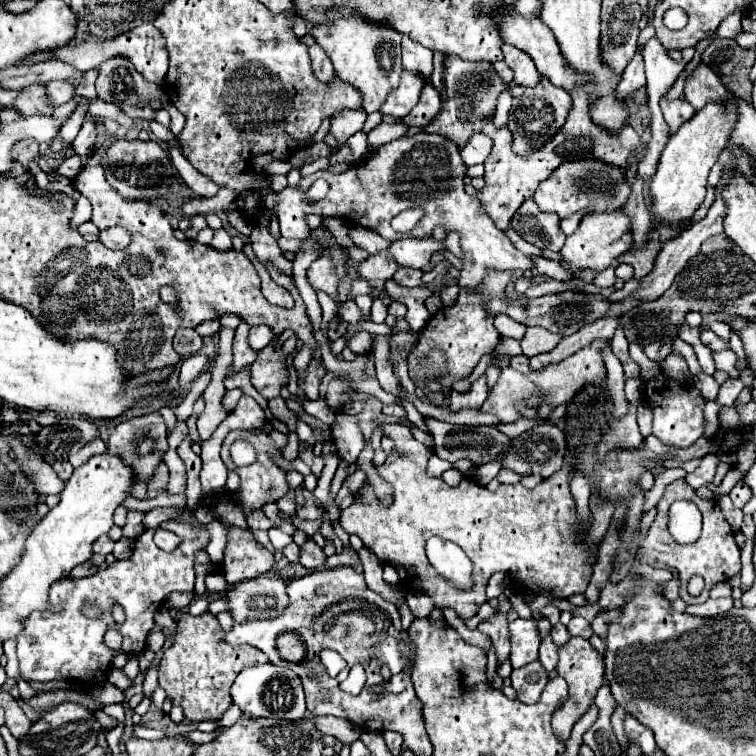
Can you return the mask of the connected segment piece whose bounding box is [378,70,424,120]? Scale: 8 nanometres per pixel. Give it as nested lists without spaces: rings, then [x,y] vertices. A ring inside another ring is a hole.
[[[404,70],[400,76],[400,86],[388,94],[378,112],[402,120],[418,104],[422,88],[424,88],[424,78],[420,78],[420,74]]]

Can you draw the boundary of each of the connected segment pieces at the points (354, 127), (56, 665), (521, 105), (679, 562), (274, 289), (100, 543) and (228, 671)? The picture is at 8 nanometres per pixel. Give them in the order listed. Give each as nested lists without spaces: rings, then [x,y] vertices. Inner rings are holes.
[[[342,110],[336,112],[332,118],[332,126],[330,126],[330,134],[336,138],[338,148],[342,148],[342,144],[346,142],[348,136],[360,132],[364,128],[366,122],[366,112],[364,110]]]
[[[162,522],[160,528],[166,528],[178,534],[180,546],[174,552],[164,552],[154,544],[154,530],[148,528],[136,540],[132,556],[128,560],[114,560],[102,572],[88,578],[64,578],[50,588],[50,604],[60,606],[58,612],[40,610],[26,618],[24,632],[18,636],[18,662],[20,678],[28,682],[52,682],[74,678],[77,683],[94,682],[98,674],[110,672],[110,662],[118,650],[110,650],[104,644],[104,632],[114,628],[112,618],[86,618],[84,606],[96,604],[102,608],[102,614],[108,616],[108,604],[118,602],[126,612],[124,624],[118,630],[124,636],[120,652],[140,654],[146,646],[146,636],[154,626],[154,612],[162,606],[162,600],[170,592],[192,592],[194,590],[194,552],[206,548],[208,532],[198,524],[178,524]]]
[[[540,76],[538,86],[526,88],[520,98],[512,100],[508,128],[514,136],[514,152],[524,154],[526,150],[538,148],[540,144],[550,140],[562,128],[562,124],[566,122],[566,114],[568,114],[570,106],[572,106],[570,94],[564,88],[554,86],[546,76]]]
[[[676,480],[676,482],[672,482],[672,484],[666,486],[664,496],[662,496],[660,502],[658,502],[658,516],[656,516],[656,520],[652,522],[652,526],[650,526],[650,530],[648,530],[646,538],[644,538],[644,544],[642,544],[642,548],[640,548],[640,554],[642,554],[640,558],[642,558],[644,564],[668,566],[668,568],[672,568],[672,570],[676,572],[676,576],[678,576],[678,580],[680,580],[680,596],[686,600],[686,604],[700,604],[700,602],[706,602],[706,600],[708,600],[708,592],[710,592],[710,588],[712,588],[714,584],[726,582],[726,580],[730,580],[734,574],[740,572],[740,550],[738,550],[738,546],[736,546],[736,542],[734,542],[734,534],[732,534],[730,524],[726,522],[724,514],[720,512],[720,506],[718,506],[714,500],[708,502],[708,500],[698,498],[696,492],[694,492],[684,480]],[[674,500],[690,500],[690,502],[694,502],[694,504],[700,508],[700,512],[702,512],[702,516],[704,516],[704,524],[702,524],[702,534],[700,534],[700,538],[698,538],[698,542],[688,544],[688,546],[680,546],[680,544],[676,544],[676,542],[672,540],[672,536],[668,534],[668,530],[666,530],[666,516],[668,516],[670,504],[672,504]],[[692,576],[702,576],[704,582],[706,582],[706,586],[704,586],[704,590],[702,590],[700,596],[690,596],[688,590],[686,590],[688,580],[690,580]]]
[[[244,246],[244,254],[254,262],[256,270],[258,270],[258,274],[260,274],[260,278],[262,278],[262,294],[264,294],[264,298],[266,298],[270,304],[276,304],[276,306],[282,306],[282,308],[292,308],[292,306],[294,306],[294,298],[290,296],[290,292],[288,292],[286,288],[278,286],[278,284],[270,278],[270,274],[268,274],[268,272],[260,266],[260,262],[256,260],[256,256],[254,256],[254,252],[252,252],[250,246]]]
[[[104,534],[102,538],[98,538],[96,542],[94,542],[94,546],[92,546],[92,552],[96,552],[96,554],[110,554],[112,552],[112,548],[114,548],[114,542]]]
[[[184,612],[178,618],[178,630],[172,646],[162,654],[158,684],[166,690],[174,704],[180,704],[184,708],[184,716],[188,720],[216,720],[232,704],[230,686],[234,684],[234,678],[240,674],[240,670],[250,664],[264,662],[268,662],[266,654],[258,652],[258,648],[254,646],[228,645],[216,616],[210,612],[202,616],[190,616],[188,612]]]

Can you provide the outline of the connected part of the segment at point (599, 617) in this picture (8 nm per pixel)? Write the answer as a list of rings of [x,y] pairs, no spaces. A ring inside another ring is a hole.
[[[619,608],[607,612],[599,612],[591,623],[594,633],[601,639],[605,639],[608,633],[608,622],[615,620],[618,616],[620,616]]]

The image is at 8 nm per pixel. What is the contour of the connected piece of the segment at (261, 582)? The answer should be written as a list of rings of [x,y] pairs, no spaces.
[[[274,570],[252,578],[250,582],[240,582],[228,590],[226,596],[230,602],[228,610],[232,610],[238,622],[276,618],[278,612],[288,606],[286,580]]]

